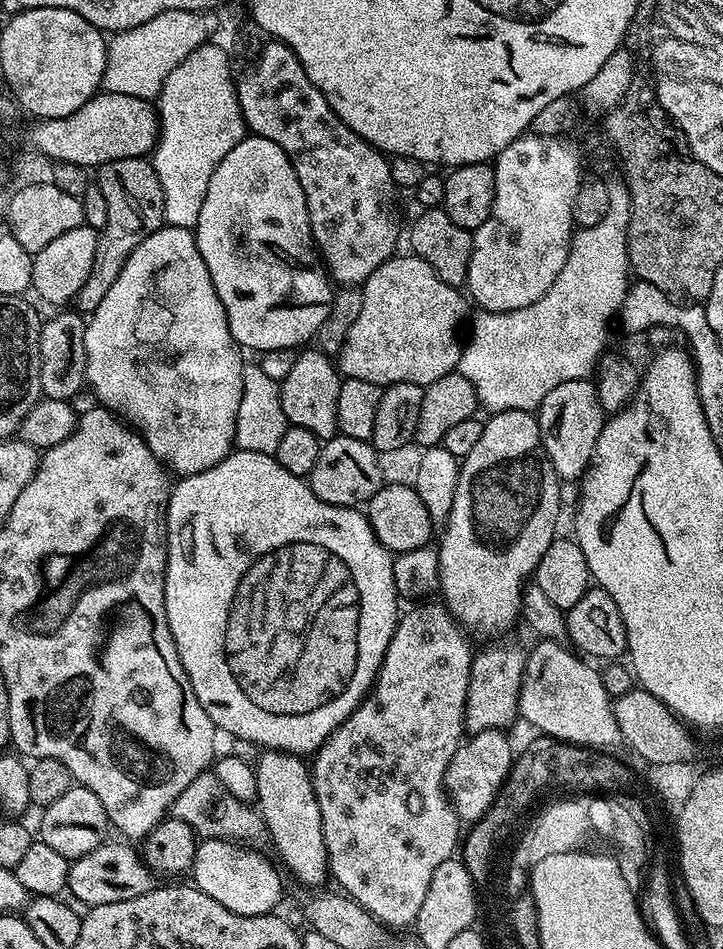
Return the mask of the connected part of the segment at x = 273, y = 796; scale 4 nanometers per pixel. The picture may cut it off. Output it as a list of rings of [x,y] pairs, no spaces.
[[[275,750],[261,751],[256,764],[256,798],[260,816],[266,822],[268,839],[271,847],[276,847],[284,862],[283,867],[292,871],[292,876],[300,884],[316,890],[321,887],[320,883],[329,879],[328,855],[326,854],[326,842],[322,834],[322,814],[318,810],[318,798],[314,794],[310,768],[301,757],[294,756],[290,752],[278,752]]]

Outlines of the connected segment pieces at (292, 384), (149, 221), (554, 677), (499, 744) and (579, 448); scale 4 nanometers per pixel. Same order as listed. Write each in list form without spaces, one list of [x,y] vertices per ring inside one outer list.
[[[319,350],[301,351],[297,355],[290,374],[279,381],[282,412],[287,423],[293,428],[310,430],[321,441],[331,440],[337,435],[336,419],[338,418],[338,390],[341,375],[337,365],[332,364],[327,355]]]
[[[143,156],[111,160],[101,164],[94,176],[95,187],[106,198],[106,226],[99,229],[98,246],[94,250],[94,266],[90,278],[82,285],[74,304],[81,313],[90,314],[106,298],[106,290],[114,286],[114,278],[126,266],[126,258],[138,250],[138,246],[150,234],[165,227],[162,184],[155,166]]]
[[[537,639],[535,643],[526,652],[519,719],[533,724],[537,733],[579,744],[582,748],[616,750],[612,748],[621,747],[624,739],[614,718],[613,697],[609,696],[606,686],[602,686],[599,671],[592,669],[587,659],[573,654],[567,647],[564,649],[561,641]]]
[[[491,728],[485,732],[469,735],[454,750],[448,763],[448,771],[444,773],[444,786],[448,799],[452,802],[452,809],[464,822],[481,820],[490,810],[496,797],[501,795],[504,779],[514,764],[512,744],[508,741],[507,731]]]
[[[586,379],[562,382],[562,386],[554,386],[554,390],[550,390],[546,398],[542,398],[538,419],[542,446],[553,470],[561,481],[579,481],[588,468],[588,463],[592,461],[594,446],[598,442],[598,434],[602,434],[606,419],[606,413],[599,404],[595,383]]]

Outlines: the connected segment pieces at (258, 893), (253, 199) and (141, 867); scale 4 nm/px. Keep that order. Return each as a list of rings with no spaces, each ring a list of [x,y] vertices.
[[[201,839],[196,845],[190,880],[202,894],[210,894],[214,902],[226,906],[226,910],[234,910],[234,914],[267,916],[280,900],[281,869],[277,868],[261,851],[234,844],[231,840]]]
[[[245,135],[218,162],[206,189],[194,235],[210,270],[214,290],[218,290],[218,298],[226,310],[230,334],[241,349],[257,348],[260,354],[279,348],[299,349],[304,346],[300,344],[307,340],[309,343],[315,337],[328,317],[334,288],[312,237],[302,182],[298,182],[290,158],[286,158],[283,150],[270,142],[270,138]]]
[[[131,843],[99,844],[90,854],[82,854],[82,858],[71,861],[68,865],[68,887],[73,901],[81,900],[84,906],[105,904],[106,902],[126,902],[126,898],[138,898],[138,894],[146,894],[154,886],[154,873],[144,863],[141,853],[131,848]]]

